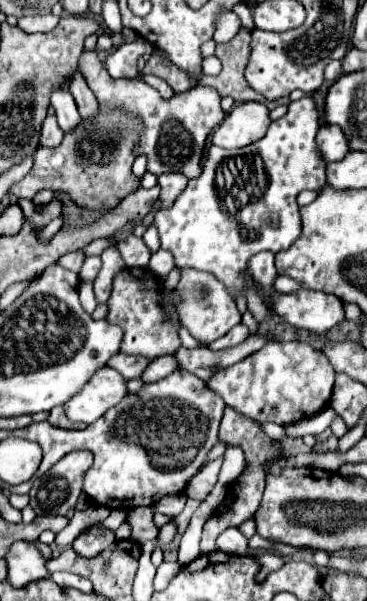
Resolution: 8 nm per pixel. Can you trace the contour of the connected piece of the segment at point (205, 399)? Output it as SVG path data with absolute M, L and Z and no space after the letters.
M177 370L153 384L143 384L135 394L127 394L119 406L107 410L85 430L61 430L49 422L33 422L31 440L41 440L43 448L43 462L35 476L45 474L67 452L87 448L95 454L95 462L83 476L83 492L97 506L111 510L153 506L165 494L181 492L189 478L201 470L207 452L217 442L223 408L223 398L207 390L203 380Z

